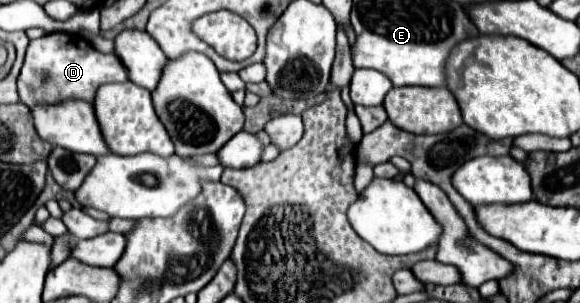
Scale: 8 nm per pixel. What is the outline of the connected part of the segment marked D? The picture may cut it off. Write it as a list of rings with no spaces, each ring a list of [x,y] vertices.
[[[48,33],[40,39],[30,41],[26,59],[18,77],[20,101],[28,107],[38,103],[58,103],[62,99],[84,99],[94,101],[96,89],[104,83],[126,81],[126,69],[114,53],[100,53],[84,37],[72,33]]]

